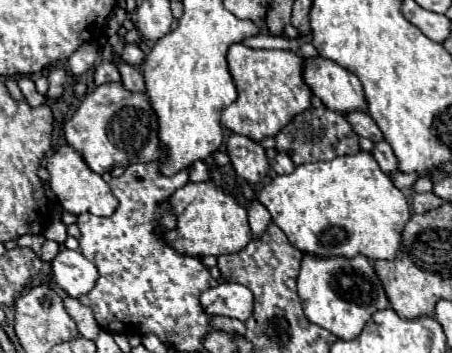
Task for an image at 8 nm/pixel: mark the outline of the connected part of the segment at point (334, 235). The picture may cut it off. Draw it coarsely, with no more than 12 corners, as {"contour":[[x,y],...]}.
{"contour":[[370,152],[296,166],[258,200],[300,250],[394,260],[406,196]]}

